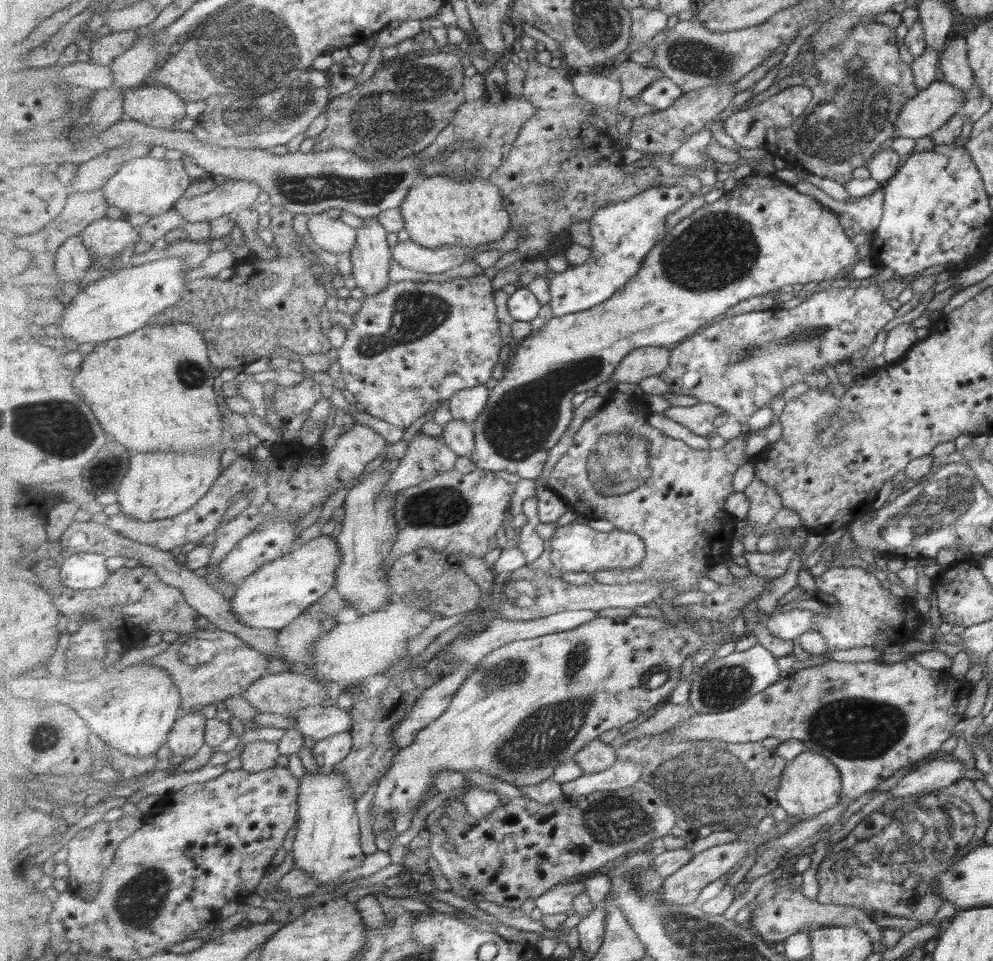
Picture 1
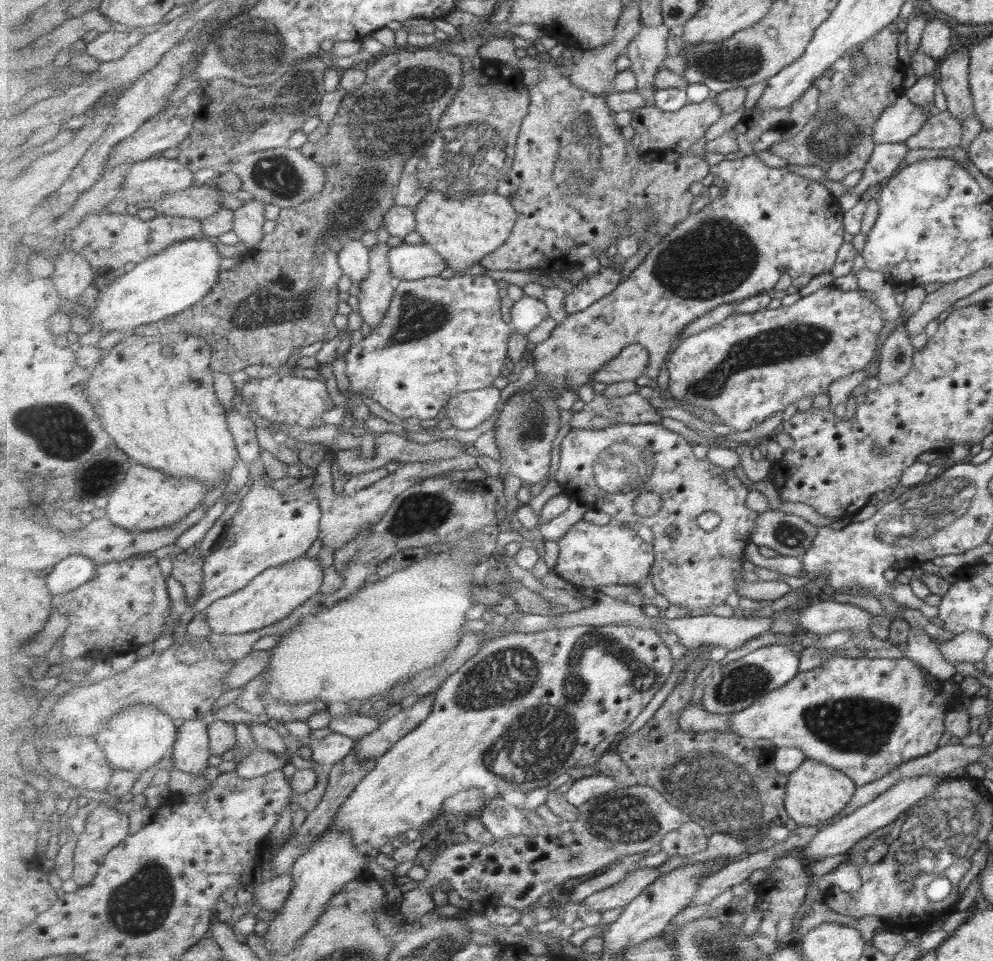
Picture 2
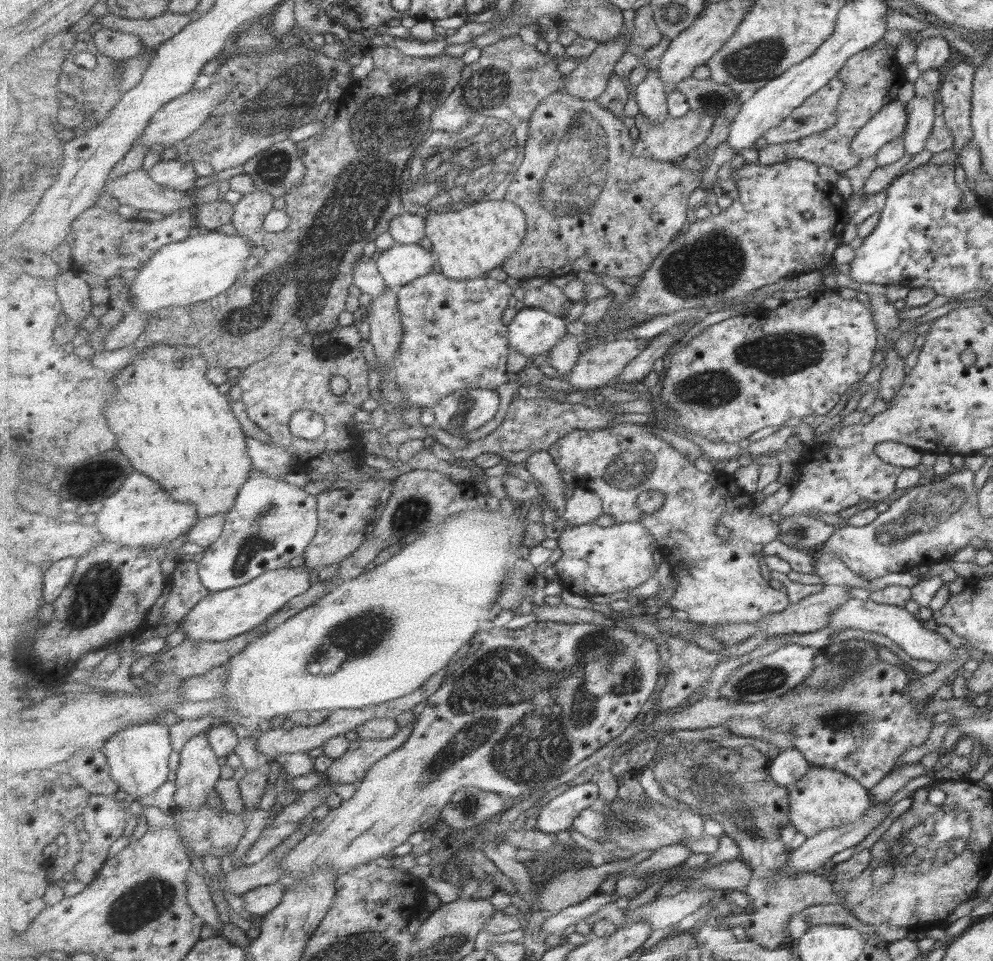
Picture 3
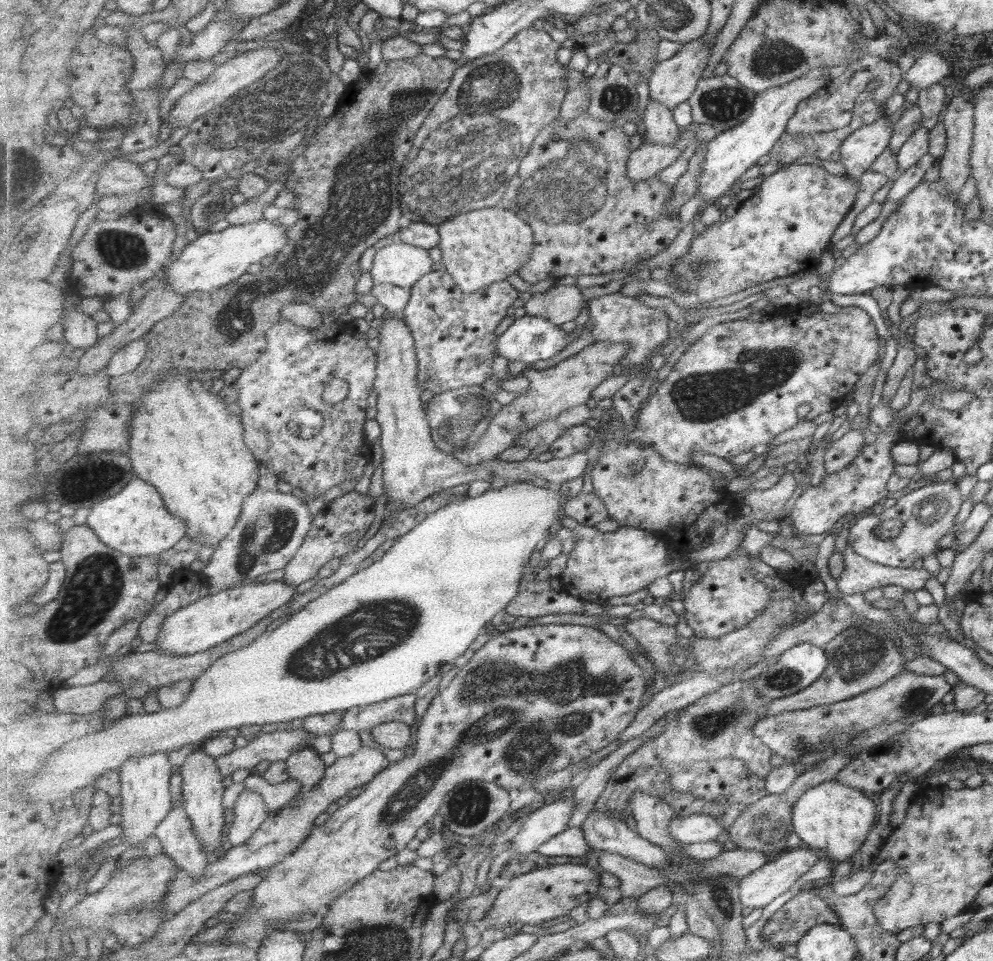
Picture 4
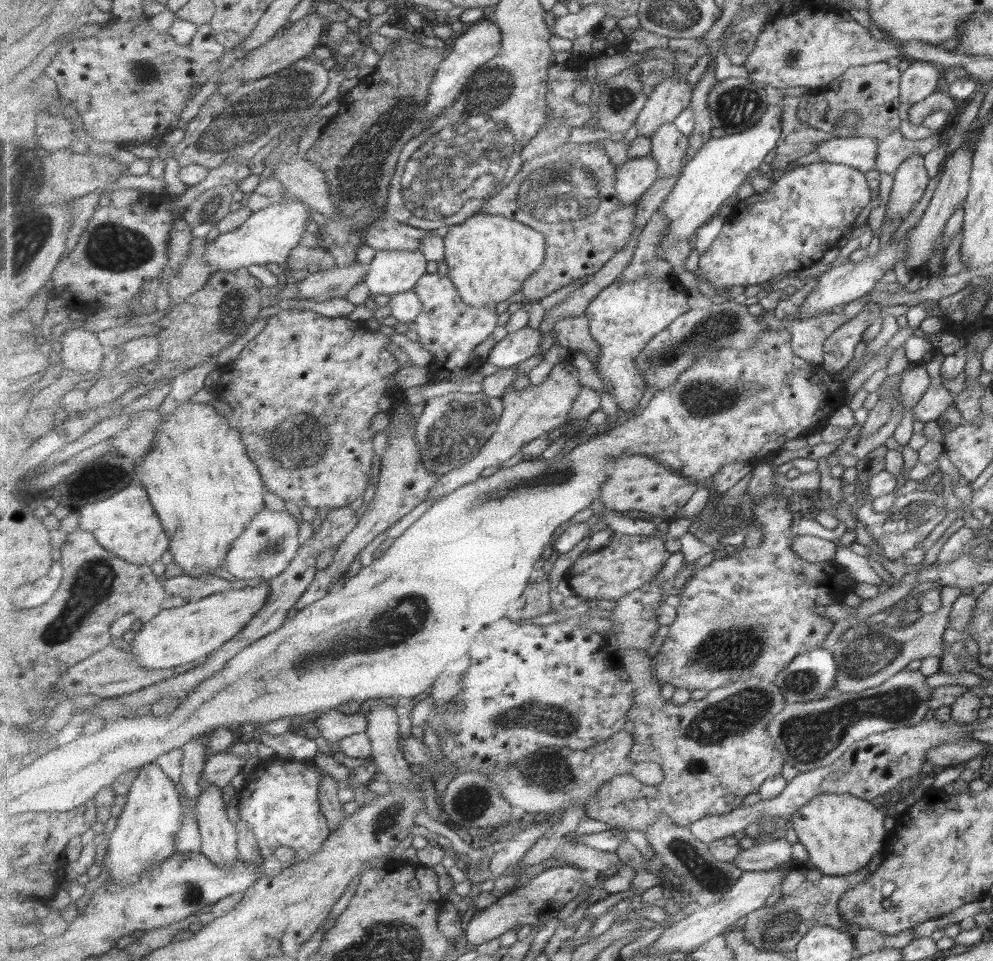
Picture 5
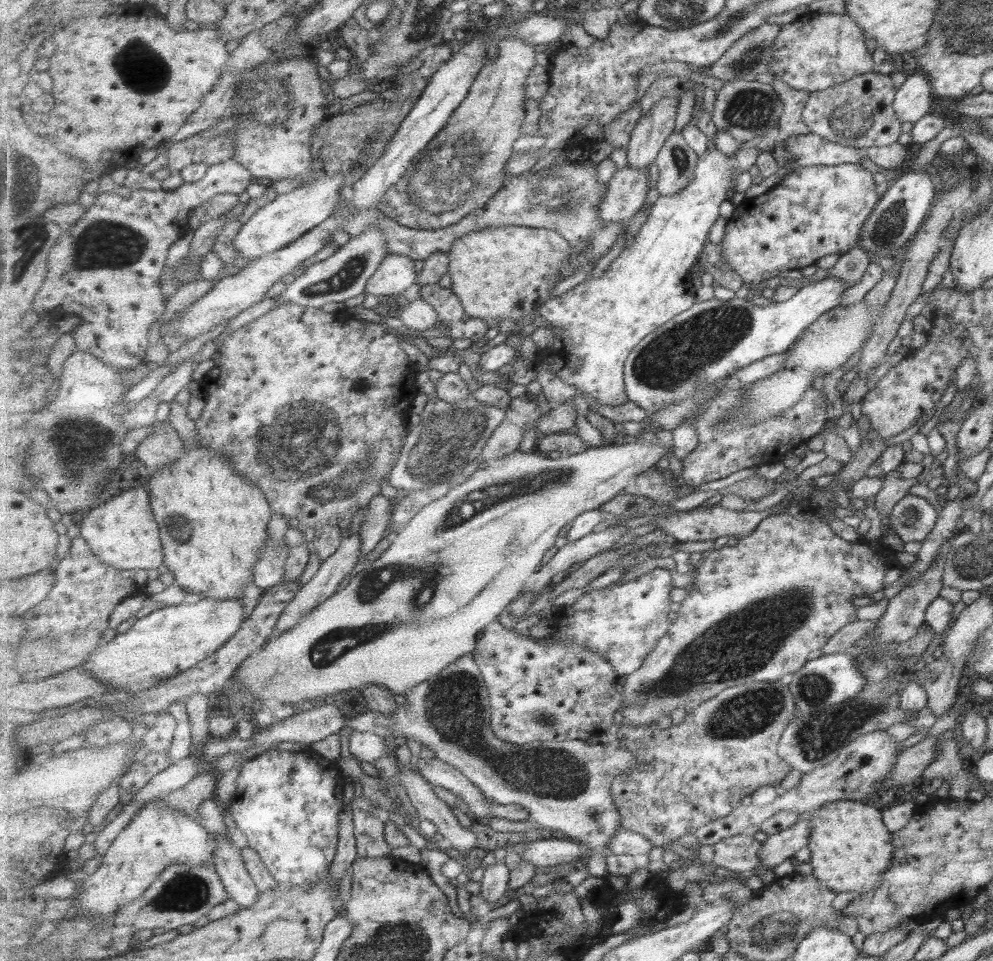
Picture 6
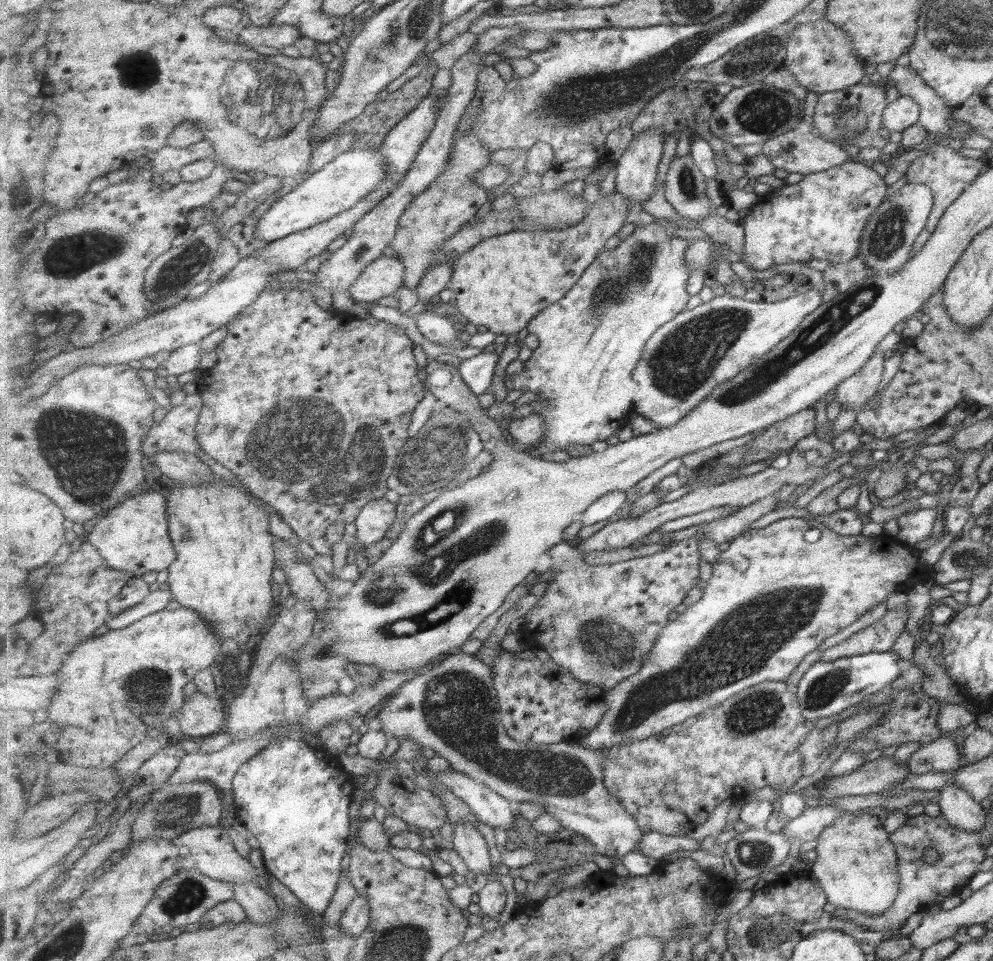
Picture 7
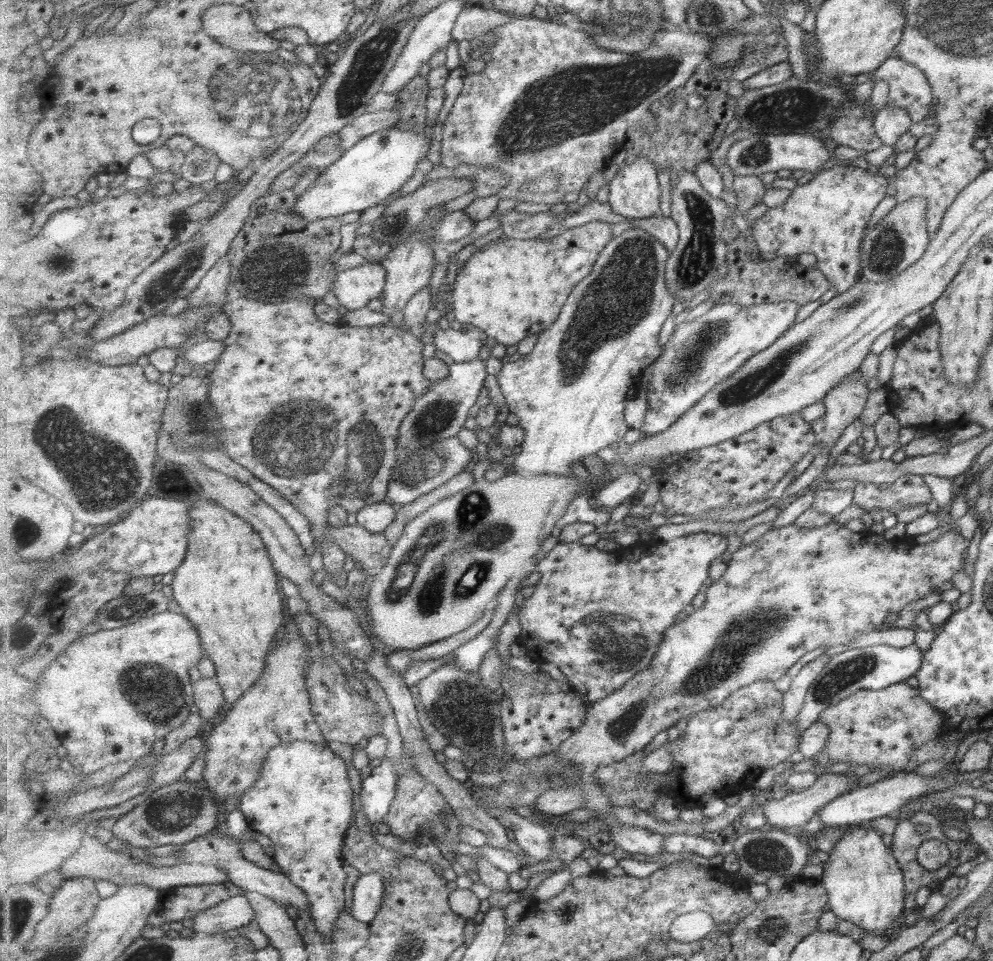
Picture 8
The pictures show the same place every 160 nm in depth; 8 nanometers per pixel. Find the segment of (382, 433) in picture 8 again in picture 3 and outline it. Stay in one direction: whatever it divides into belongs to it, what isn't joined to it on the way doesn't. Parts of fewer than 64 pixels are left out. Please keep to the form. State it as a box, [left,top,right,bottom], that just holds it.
[237,336,369,482]

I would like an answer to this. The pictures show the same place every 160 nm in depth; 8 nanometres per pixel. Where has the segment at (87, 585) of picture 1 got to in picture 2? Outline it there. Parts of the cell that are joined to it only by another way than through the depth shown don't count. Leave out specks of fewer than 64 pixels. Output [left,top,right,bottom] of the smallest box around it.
[45,554,97,595]

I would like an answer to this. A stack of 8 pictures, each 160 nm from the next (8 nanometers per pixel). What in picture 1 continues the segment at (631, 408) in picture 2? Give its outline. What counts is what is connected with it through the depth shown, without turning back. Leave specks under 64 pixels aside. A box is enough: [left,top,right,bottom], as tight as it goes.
[663,402,716,437]

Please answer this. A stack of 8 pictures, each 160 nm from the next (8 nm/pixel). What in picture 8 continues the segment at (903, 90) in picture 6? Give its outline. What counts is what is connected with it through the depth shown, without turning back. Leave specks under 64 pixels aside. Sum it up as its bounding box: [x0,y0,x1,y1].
[872,106,910,147]

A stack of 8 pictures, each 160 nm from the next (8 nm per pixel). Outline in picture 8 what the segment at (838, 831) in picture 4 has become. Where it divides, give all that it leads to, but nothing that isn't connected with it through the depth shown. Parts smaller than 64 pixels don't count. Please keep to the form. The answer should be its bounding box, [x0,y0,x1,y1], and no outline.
[820,825,904,935]

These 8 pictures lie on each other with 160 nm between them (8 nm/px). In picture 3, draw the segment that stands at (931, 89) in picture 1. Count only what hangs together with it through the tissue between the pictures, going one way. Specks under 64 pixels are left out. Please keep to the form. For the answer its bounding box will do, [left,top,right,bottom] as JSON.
[850,100,906,158]

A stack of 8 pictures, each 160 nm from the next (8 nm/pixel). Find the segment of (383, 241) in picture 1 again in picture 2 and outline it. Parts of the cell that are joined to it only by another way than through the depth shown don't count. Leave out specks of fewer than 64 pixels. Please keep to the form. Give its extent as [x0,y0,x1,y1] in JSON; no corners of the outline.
[357,242,397,330]

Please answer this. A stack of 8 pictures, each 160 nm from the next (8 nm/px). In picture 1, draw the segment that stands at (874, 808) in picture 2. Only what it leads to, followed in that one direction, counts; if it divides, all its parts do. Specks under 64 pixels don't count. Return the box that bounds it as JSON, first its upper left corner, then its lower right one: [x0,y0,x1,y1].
[883,760,964,804]

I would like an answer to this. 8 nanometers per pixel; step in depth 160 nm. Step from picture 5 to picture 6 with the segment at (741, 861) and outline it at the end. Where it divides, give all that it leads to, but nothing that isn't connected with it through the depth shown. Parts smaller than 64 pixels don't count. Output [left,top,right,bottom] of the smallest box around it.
[759,820,810,868]

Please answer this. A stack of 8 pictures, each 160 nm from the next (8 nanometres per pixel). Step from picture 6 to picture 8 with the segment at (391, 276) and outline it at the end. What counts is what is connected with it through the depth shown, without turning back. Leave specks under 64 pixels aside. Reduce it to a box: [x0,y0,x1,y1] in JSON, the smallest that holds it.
[332,259,387,311]

